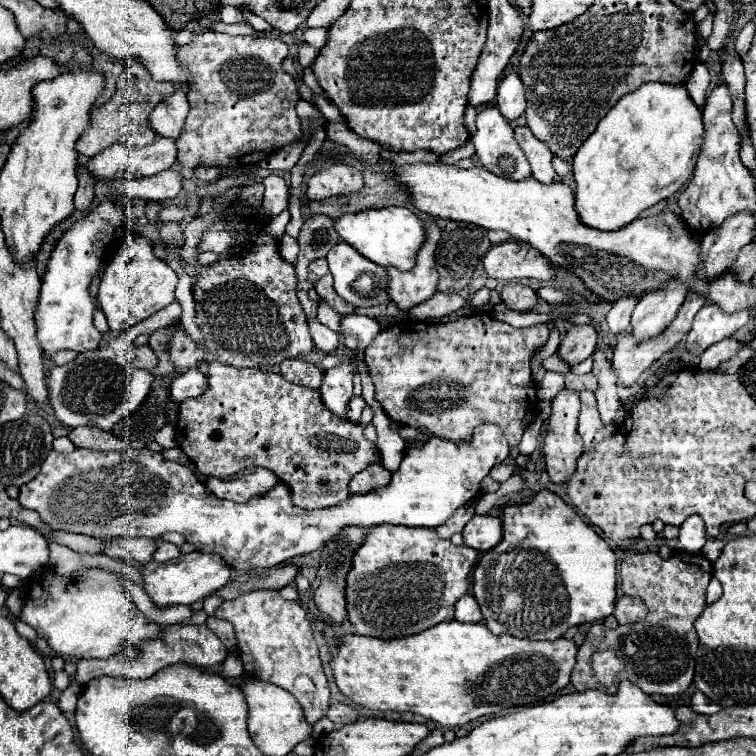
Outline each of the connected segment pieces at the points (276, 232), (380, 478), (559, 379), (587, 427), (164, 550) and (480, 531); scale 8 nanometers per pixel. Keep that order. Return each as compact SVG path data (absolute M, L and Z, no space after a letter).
M287 208L280 215L274 216L270 220L268 227L266 227L266 233L268 233L270 237L274 237L276 241L280 242L285 234L285 229L289 221L290 213L289 208Z
M374 461L364 471L354 475L348 489L350 493L368 493L380 485L388 485L388 481L390 481L390 471L384 467L384 463Z
M546 373L544 379L540 381L540 401L550 399L564 387L564 377L558 373Z
M580 391L580 417L578 417L578 433L582 435L584 449L592 449L604 439L612 437L617 432L617 426L604 425L600 421L596 409L596 397L592 391Z
M154 539L156 541L156 551L154 551L154 559L156 561L168 561L168 559L174 559L180 555L180 549L164 539Z
M474 515L466 523L462 537L468 547L484 553L494 545L498 545L502 537L502 521L494 515Z

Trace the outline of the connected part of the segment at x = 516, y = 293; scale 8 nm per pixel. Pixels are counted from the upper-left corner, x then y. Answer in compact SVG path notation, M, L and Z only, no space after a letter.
M516 283L504 285L500 293L502 293L504 305L506 305L508 309L512 309L512 311L522 311L522 313L526 313L526 311L534 309L534 305L538 303L536 293L534 293L530 287L524 287L524 285L516 285Z

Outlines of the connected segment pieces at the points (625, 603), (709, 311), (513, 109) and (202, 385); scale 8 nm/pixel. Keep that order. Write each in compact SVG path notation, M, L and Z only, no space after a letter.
M626 595L618 599L614 617L618 619L620 625L630 625L630 623L636 623L636 621L642 621L644 615L646 615L646 605L640 599L626 597Z
M704 305L692 321L692 329L686 335L686 349L694 355L700 355L706 347L732 337L740 327L750 321L750 313L726 315L716 309L716 305Z
M508 73L500 79L498 85L498 95L496 95L496 105L504 113L508 121L520 117L526 109L526 97L524 97L524 87L522 81L516 73Z
M190 369L176 377L170 387L170 397L174 403L182 403L190 397L200 397L208 389L208 377L198 369Z

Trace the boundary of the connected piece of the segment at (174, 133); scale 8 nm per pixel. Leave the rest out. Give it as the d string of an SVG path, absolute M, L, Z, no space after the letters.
M176 89L176 93L172 97L162 101L160 105L156 105L156 109L152 111L152 117L150 117L152 129L156 129L156 133L162 137L176 139L180 135L186 115L188 115L186 91Z

